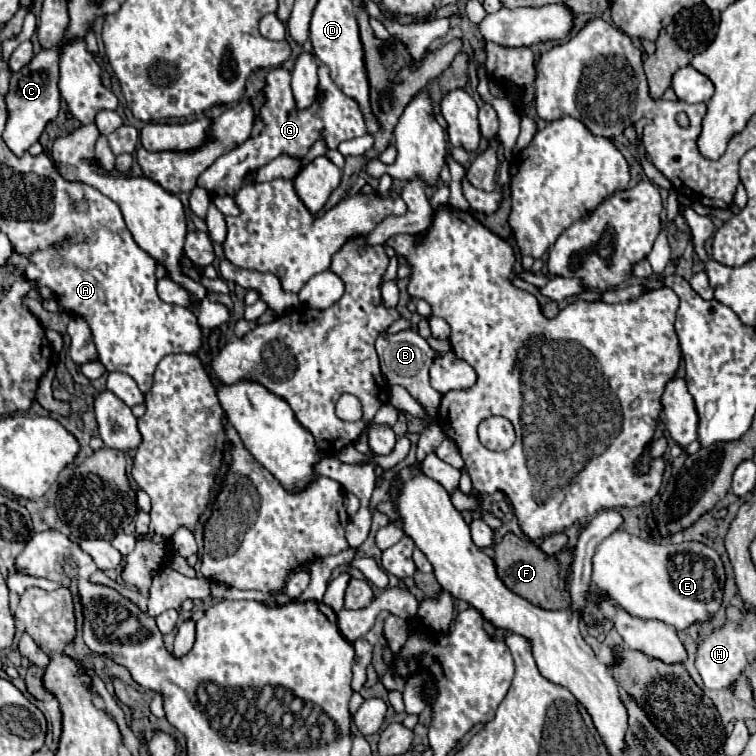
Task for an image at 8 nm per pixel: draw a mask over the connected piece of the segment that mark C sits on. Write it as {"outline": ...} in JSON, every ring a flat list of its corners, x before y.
{"outline":[[55,46,51,50,41,50,33,60,23,66,19,72,11,76,9,94,7,94,7,110,9,120,3,132,5,144,13,150,13,154,21,156,31,144,35,144,45,130,47,122,55,120,61,110,61,94,59,94,59,50]]}

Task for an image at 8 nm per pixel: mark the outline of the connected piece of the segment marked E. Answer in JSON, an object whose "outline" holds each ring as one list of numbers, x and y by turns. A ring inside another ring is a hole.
{"outline":[[623,530,607,536,593,554,593,584,631,616,661,620,677,630,707,620,719,610,725,570,719,554,699,542,651,544]]}

